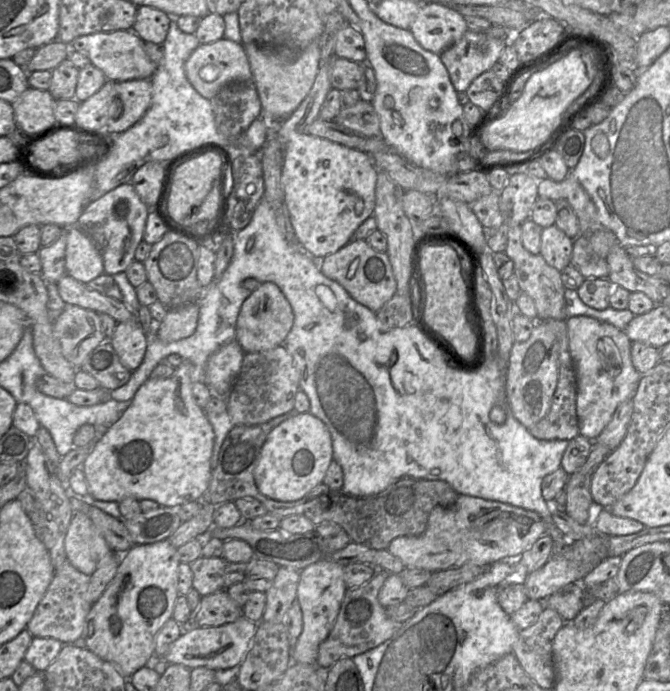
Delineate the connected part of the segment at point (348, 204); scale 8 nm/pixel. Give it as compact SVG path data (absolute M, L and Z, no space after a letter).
M290 133L281 184L292 226L309 255L325 257L351 241L356 229L374 214L378 169L371 156L308 133Z

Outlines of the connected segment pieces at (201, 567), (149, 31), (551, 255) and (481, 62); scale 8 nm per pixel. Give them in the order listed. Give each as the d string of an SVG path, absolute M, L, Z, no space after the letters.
M200 556L191 562L192 588L201 596L210 595L223 589L224 572L227 562L223 557L205 558Z
M138 6L132 31L144 42L152 42L162 46L170 23L170 16L164 11L151 6Z
M555 224L543 228L540 255L551 267L561 272L570 265L573 240Z
M468 30L459 41L440 54L457 92L468 89L472 81L491 70L509 39L495 38Z

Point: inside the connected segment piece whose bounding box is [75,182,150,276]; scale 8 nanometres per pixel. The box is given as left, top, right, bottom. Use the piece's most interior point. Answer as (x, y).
(115, 222)

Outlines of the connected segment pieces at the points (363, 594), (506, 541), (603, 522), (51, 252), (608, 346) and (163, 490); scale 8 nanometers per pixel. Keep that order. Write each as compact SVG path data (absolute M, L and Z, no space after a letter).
M378 569L374 576L363 585L346 588L339 612L332 629L319 645L316 664L319 668L328 670L341 658L353 658L389 639L401 626L400 622L392 620L386 608L378 601L378 593L389 572Z
M459 495L449 507L436 506L429 514L425 531L418 536L399 536L388 545L387 550L398 557L405 568L418 568L432 573L459 568L465 565L489 567L501 560L516 560L540 537L546 535L548 524L534 512L506 503Z
M593 504L589 508L589 525L604 536L625 536L637 533L645 528L641 522L613 515L609 509Z
M63 230L62 234L55 242L53 242L48 246L42 246L37 252L41 262L40 274L45 281L57 283L62 276L68 275L65 269L66 243L67 243L67 232L66 230Z
M587 316L569 317L566 326L577 382L579 435L595 441L611 421L618 406L633 397L642 375L633 366L632 342L624 331Z
M183 360L171 377L150 377L140 386L121 417L103 432L81 465L90 499L150 499L160 507L202 499L212 476L214 431L204 409L194 400L194 380L194 365Z

